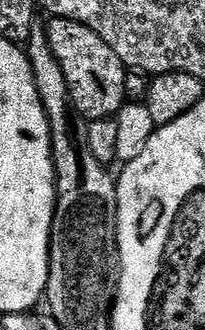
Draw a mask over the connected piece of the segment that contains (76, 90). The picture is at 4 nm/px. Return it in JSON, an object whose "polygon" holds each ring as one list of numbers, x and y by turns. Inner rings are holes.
{"polygon":[[55,17,48,22,47,32,55,59,59,59,59,67,63,67,63,79,67,79,69,100,72,108,85,116,86,122,98,121,104,117,116,118,121,106,126,104,125,64,83,23,75,23,66,17]]}

